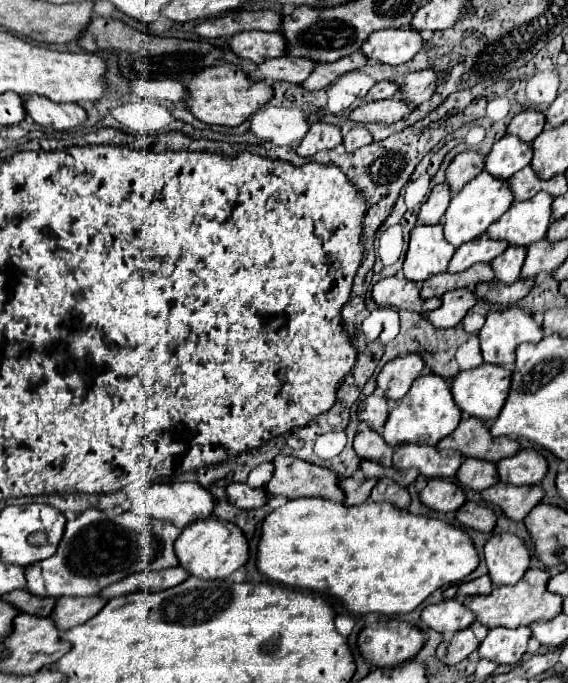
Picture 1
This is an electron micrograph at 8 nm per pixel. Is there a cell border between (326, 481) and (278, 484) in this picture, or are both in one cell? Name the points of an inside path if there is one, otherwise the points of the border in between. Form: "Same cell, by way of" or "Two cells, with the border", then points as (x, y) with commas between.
Same cell, by way of (302, 482)

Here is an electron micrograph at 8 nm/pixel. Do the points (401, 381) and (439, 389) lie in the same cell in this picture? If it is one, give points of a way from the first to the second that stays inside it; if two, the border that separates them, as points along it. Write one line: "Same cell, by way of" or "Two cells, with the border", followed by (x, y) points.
Two cells, with the border (391, 404), (403, 399), (411, 389), (413, 382), (427, 370)

